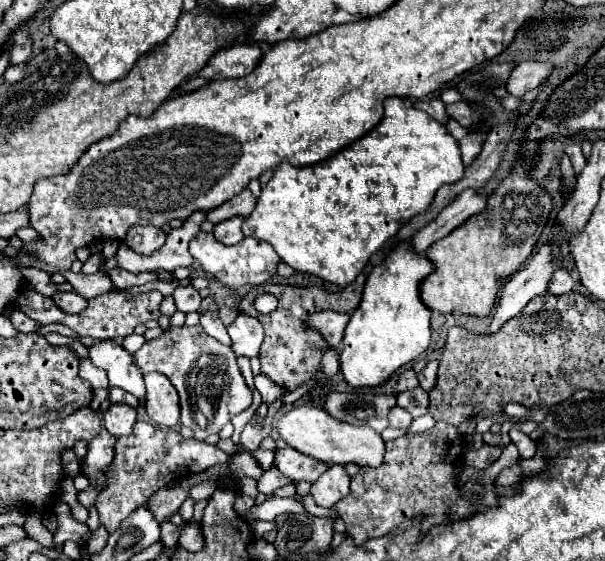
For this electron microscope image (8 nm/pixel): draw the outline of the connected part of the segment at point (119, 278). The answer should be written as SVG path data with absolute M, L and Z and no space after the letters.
M120 267L112 269L112 291L126 291L130 287L140 287L140 285L146 285L150 281L156 281L158 275L156 273L128 273Z

